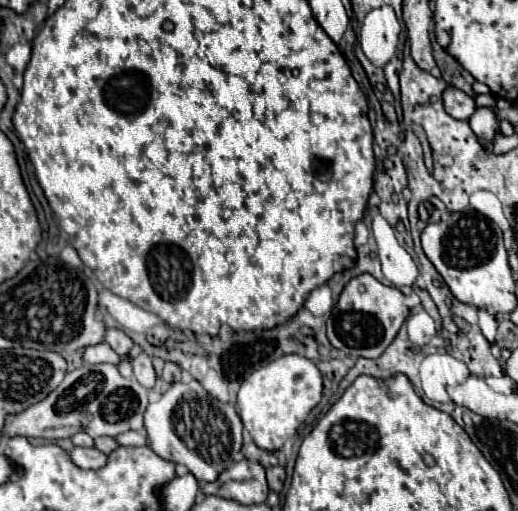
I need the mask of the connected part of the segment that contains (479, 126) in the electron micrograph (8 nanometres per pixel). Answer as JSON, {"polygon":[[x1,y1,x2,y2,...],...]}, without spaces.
{"polygon":[[478,107,468,123,470,123,472,131,476,133,476,137,486,139,486,141,492,141,492,137,496,135,496,129,498,129,496,115,488,107]]}

